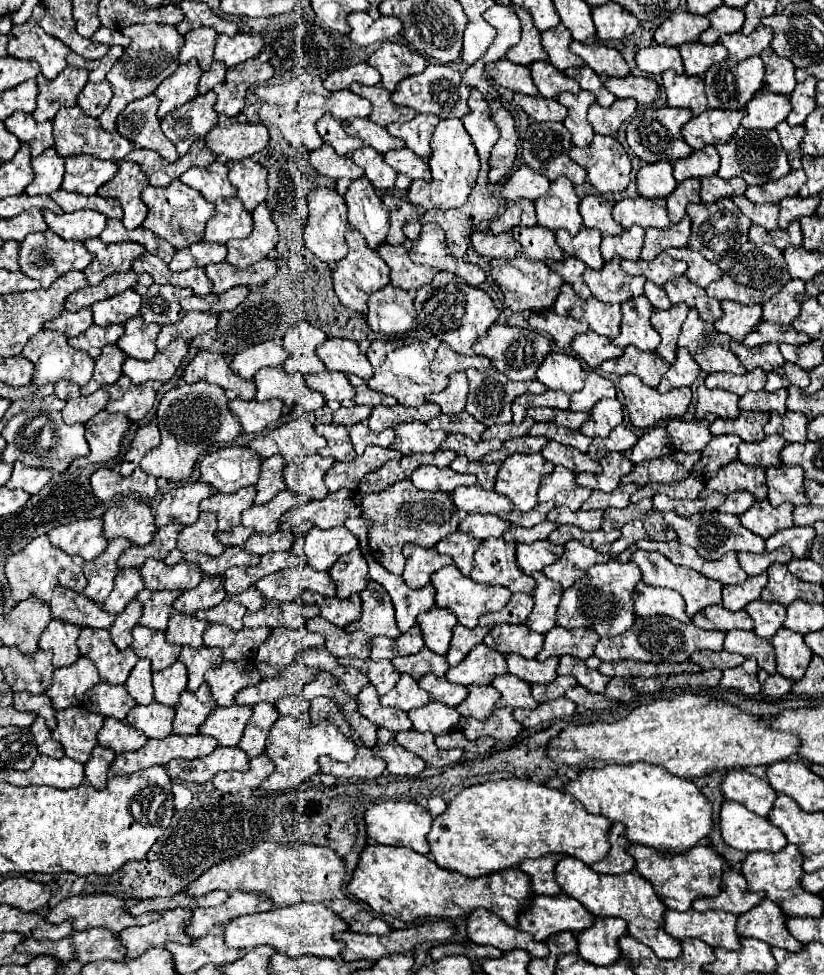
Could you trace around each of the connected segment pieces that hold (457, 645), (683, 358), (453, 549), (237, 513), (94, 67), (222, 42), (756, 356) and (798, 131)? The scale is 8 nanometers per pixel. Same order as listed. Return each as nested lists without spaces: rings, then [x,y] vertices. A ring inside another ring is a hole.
[[[455,625],[453,627],[453,639],[447,651],[447,661],[449,665],[459,665],[459,661],[465,659],[465,655],[477,645],[483,643],[483,637],[489,633],[487,627],[475,627],[475,629],[467,629],[463,625]]]
[[[679,347],[677,351],[677,359],[675,363],[669,367],[669,371],[663,375],[657,391],[659,393],[667,393],[675,387],[689,387],[697,375],[699,375],[699,365],[695,363],[695,359],[691,359],[691,353],[683,347]]]
[[[455,531],[453,535],[447,535],[447,539],[437,543],[437,551],[441,555],[451,555],[459,571],[469,577],[469,571],[473,567],[473,553],[479,547],[479,539],[473,539],[461,531]]]
[[[243,487],[235,493],[215,493],[201,503],[201,511],[215,511],[219,515],[219,531],[227,531],[241,523],[241,513],[253,505],[255,487]]]
[[[111,45],[109,53],[103,57],[103,59],[97,59],[97,61],[87,61],[87,59],[77,59],[75,53],[69,55],[69,63],[71,65],[77,65],[77,67],[85,67],[89,71],[89,81],[97,83],[97,81],[103,81],[105,75],[109,73],[109,69],[113,67],[113,63],[121,57],[123,53],[123,47],[121,45]]]
[[[237,33],[235,37],[219,35],[215,45],[215,59],[223,61],[227,67],[239,65],[251,57],[257,57],[263,49],[263,37],[261,35],[249,35],[249,33]]]
[[[733,341],[731,351],[741,359],[741,363],[745,365],[747,371],[757,369],[757,367],[761,367],[763,371],[771,371],[771,369],[775,369],[775,367],[785,363],[777,343],[765,343],[765,345],[759,345],[759,347],[747,349],[745,345]]]
[[[779,123],[779,127],[775,127],[775,131],[781,137],[781,143],[783,143],[783,149],[787,153],[791,169],[801,169],[801,149],[799,149],[799,143],[801,143],[801,137],[805,135],[805,127],[803,125],[791,127],[787,123]]]

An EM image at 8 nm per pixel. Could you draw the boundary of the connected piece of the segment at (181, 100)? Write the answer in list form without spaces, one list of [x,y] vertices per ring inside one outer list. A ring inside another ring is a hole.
[[[197,59],[181,63],[173,75],[169,75],[157,89],[155,95],[161,99],[159,119],[163,119],[173,109],[185,105],[197,95],[197,83],[201,77],[201,67]]]

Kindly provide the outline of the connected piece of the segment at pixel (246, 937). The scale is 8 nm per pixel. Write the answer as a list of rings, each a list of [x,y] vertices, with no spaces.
[[[297,903],[287,909],[271,909],[267,913],[255,913],[255,915],[243,915],[235,917],[225,925],[225,943],[227,947],[235,949],[251,949],[257,945],[271,945],[275,951],[285,953],[289,957],[339,957],[343,943],[337,941],[333,935],[347,931],[349,927],[333,915],[331,909],[327,909],[321,903]]]

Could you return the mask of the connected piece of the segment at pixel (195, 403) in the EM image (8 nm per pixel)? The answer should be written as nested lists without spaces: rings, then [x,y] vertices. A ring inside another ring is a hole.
[[[205,381],[167,391],[157,407],[157,423],[161,445],[141,459],[141,469],[153,477],[165,477],[169,481],[189,479],[199,455],[231,443],[241,433],[239,419],[227,409],[225,391]]]

